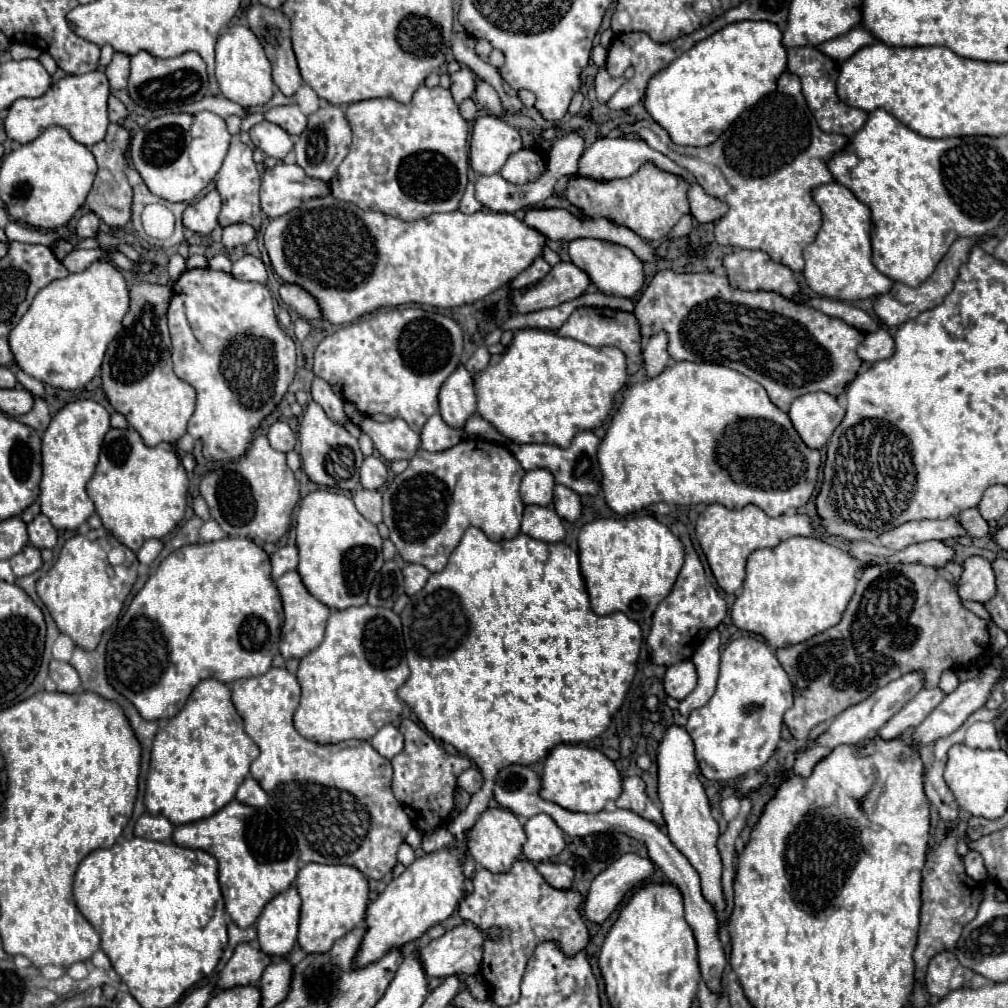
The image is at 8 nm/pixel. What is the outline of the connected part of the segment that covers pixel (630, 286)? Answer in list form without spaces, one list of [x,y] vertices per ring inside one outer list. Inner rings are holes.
[[[578,238],[578,240],[570,242],[568,254],[570,254],[572,262],[588,274],[590,282],[602,294],[634,300],[644,288],[644,262],[632,250],[628,250],[624,246],[596,240],[596,238]]]

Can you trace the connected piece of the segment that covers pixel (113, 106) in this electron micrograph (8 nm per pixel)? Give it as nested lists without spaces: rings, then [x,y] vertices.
[[[114,96],[108,98],[108,118],[110,118],[110,122],[122,122],[128,114],[130,112],[126,110],[126,106],[118,98],[114,98]]]

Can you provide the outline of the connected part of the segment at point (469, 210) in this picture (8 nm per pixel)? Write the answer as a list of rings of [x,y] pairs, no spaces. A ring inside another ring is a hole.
[[[474,182],[468,184],[468,188],[466,188],[466,192],[464,192],[464,198],[462,198],[462,202],[460,202],[460,210],[462,210],[464,214],[474,214],[474,212],[482,210],[482,204],[474,198]]]

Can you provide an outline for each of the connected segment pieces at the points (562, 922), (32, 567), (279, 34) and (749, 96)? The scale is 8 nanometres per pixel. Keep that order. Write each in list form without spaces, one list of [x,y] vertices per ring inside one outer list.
[[[516,860],[506,874],[492,874],[484,868],[478,868],[472,882],[474,892],[460,902],[458,914],[482,930],[490,926],[502,928],[502,938],[498,942],[484,942],[484,962],[480,968],[490,998],[498,1006],[510,1006],[520,998],[520,980],[524,976],[526,962],[538,944],[558,942],[566,956],[586,950],[590,932],[580,914],[582,894],[572,888],[556,890],[548,886],[532,862]]]
[[[32,544],[24,546],[22,552],[18,552],[16,556],[10,558],[10,566],[12,566],[12,570],[14,570],[16,576],[28,576],[28,574],[36,572],[42,566],[40,550],[34,548]]]
[[[254,4],[254,6],[248,8],[246,20],[248,20],[250,30],[256,34],[256,38],[264,46],[268,60],[272,62],[272,76],[274,76],[276,86],[280,88],[280,92],[284,96],[292,96],[302,86],[304,80],[300,76],[296,58],[294,58],[294,52],[292,52],[292,44],[290,44],[290,22],[288,22],[288,18],[282,14],[282,10],[268,10],[266,6]]]
[[[734,22],[714,32],[710,38],[694,44],[680,58],[656,72],[644,92],[644,108],[656,124],[660,124],[674,144],[708,146],[712,144],[746,108],[776,90],[778,76],[786,70],[786,50],[780,42],[780,30],[772,22]]]

